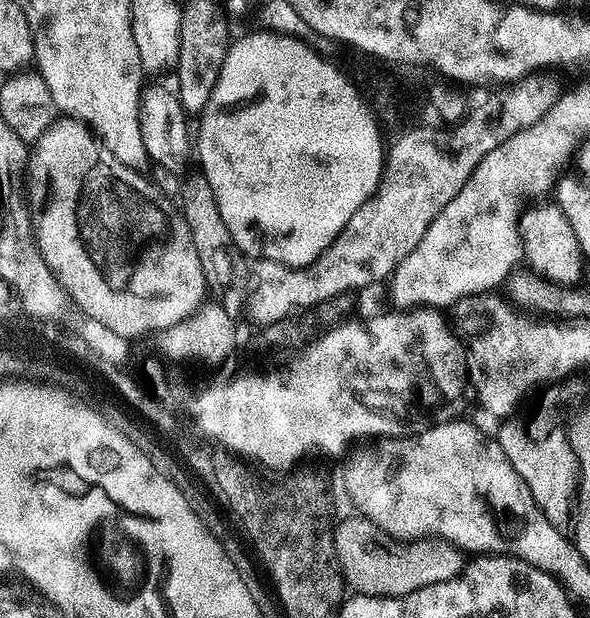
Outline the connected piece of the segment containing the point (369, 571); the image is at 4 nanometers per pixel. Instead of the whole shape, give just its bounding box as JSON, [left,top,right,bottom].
[334,515,466,597]

